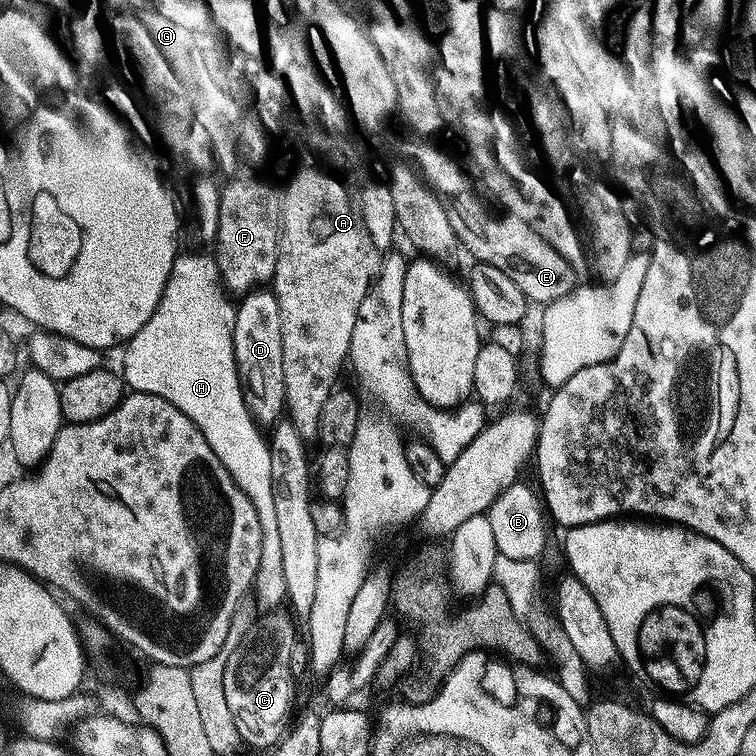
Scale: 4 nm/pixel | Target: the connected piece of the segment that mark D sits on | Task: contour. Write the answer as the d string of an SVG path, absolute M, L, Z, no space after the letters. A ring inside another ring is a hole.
M257 290L241 299L235 318L234 348L247 408L261 429L270 430L283 419L288 405L281 307L273 291Z

